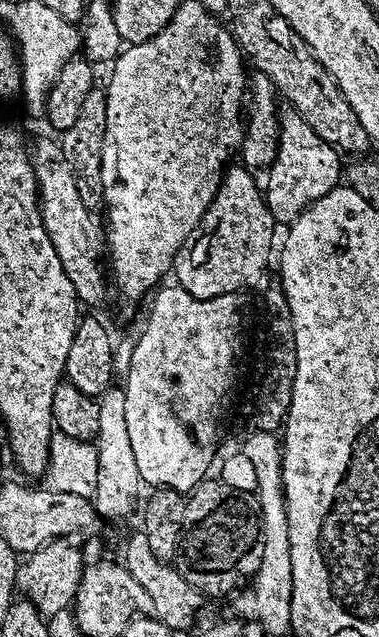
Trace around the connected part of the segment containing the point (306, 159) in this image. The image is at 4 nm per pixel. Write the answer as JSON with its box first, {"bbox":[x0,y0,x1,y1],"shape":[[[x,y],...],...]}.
{"bbox":[263,107,343,227],"shape":[[[285,107],[280,110],[279,120],[277,154],[267,168],[269,178],[263,181],[263,196],[274,222],[278,226],[285,227],[292,223],[304,209],[310,208],[319,199],[323,199],[323,195],[338,188],[343,177],[343,162],[340,161],[342,158],[338,150],[323,139],[319,139],[319,135],[315,135],[315,131],[311,131],[311,127],[303,123],[303,115]]]}

